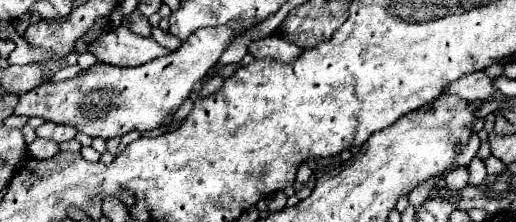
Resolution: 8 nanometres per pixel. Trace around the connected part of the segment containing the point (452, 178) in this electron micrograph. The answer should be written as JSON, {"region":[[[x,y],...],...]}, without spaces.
{"region":[[[462,165],[462,167],[456,167],[454,171],[450,171],[448,175],[446,175],[446,185],[450,187],[450,191],[454,191],[454,193],[458,193],[460,189],[464,189],[464,185],[468,183],[468,169]]]}

